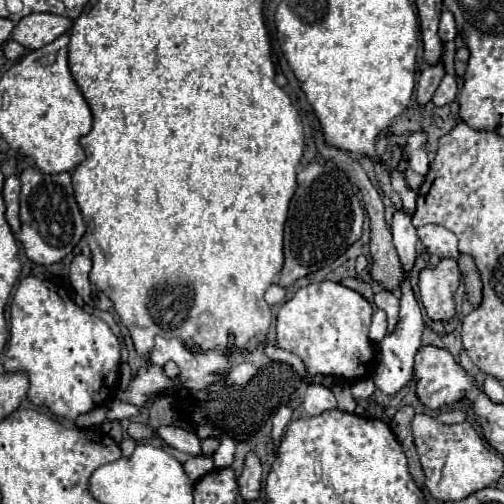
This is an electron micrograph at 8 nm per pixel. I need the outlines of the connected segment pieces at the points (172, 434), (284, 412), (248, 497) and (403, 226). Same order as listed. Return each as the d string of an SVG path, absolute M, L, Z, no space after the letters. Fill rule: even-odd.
M167 425L167 427L159 427L157 435L167 445L171 445L171 447L175 447L179 451L185 451L189 455L201 455L201 441L191 431L185 431L185 429L175 427L175 425Z
M281 405L281 407L275 411L275 415L273 415L273 431L271 431L275 445L279 445L279 439L281 439L283 431L285 431L285 427L287 427L289 421L291 421L291 415L293 415L293 411L291 411L289 405Z
M251 451L245 455L245 467L243 467L243 473L239 477L239 489L241 489L241 497L245 501L253 501L253 499L259 499L261 497L261 477L263 477L263 471L261 471L261 461L259 457Z
M401 207L395 211L391 221L391 233L393 243L399 253L403 271L409 271L415 261L415 247L417 247L417 229L411 223L411 215Z

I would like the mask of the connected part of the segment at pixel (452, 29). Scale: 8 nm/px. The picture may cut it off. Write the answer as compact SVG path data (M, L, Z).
M443 11L443 15L441 15L441 23L439 23L439 37L441 37L445 43L449 43L449 41L455 39L455 35L457 35L455 17L453 17L451 11Z

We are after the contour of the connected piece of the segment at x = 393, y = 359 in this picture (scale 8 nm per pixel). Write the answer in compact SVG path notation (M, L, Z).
M403 281L403 297L401 297L401 313L399 313L399 323L395 327L395 331L385 337L379 347L377 347L377 355L375 355L375 369L373 369L373 381L375 385L389 395L395 395L407 381L411 381L413 377L413 361L415 361L415 353L421 347L421 333L423 333L423 319L421 319L421 311L419 305L413 297L411 285L409 281Z

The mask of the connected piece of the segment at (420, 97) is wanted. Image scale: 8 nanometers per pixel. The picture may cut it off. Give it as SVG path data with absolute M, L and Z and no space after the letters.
M443 63L433 65L433 67L427 67L421 73L419 83L417 83L417 103L419 103L419 107L425 107L431 101L431 97L433 97L435 89L437 89L439 81L443 79L443 75L445 75Z

